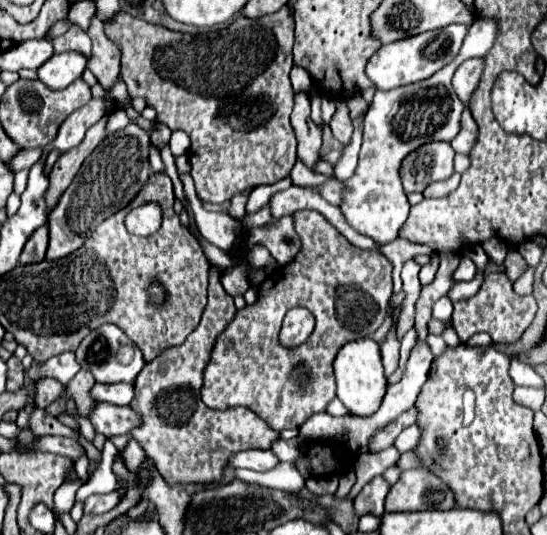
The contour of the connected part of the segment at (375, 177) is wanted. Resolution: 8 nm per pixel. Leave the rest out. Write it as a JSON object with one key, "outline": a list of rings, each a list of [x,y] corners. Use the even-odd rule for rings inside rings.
{"outline":[[[461,52],[457,60],[453,60],[453,64],[447,64],[445,68],[437,70],[427,80],[401,86],[389,92],[383,90],[375,92],[375,98],[365,116],[359,166],[355,174],[343,182],[343,194],[339,206],[347,224],[359,234],[369,236],[379,244],[397,238],[397,232],[405,224],[411,208],[407,194],[401,186],[399,168],[405,156],[421,148],[421,144],[427,144],[429,140],[451,142],[453,136],[457,136],[459,118],[465,106],[451,86],[451,76],[455,68],[467,58],[469,56]],[[437,112],[441,112],[441,116],[437,116]]]}

